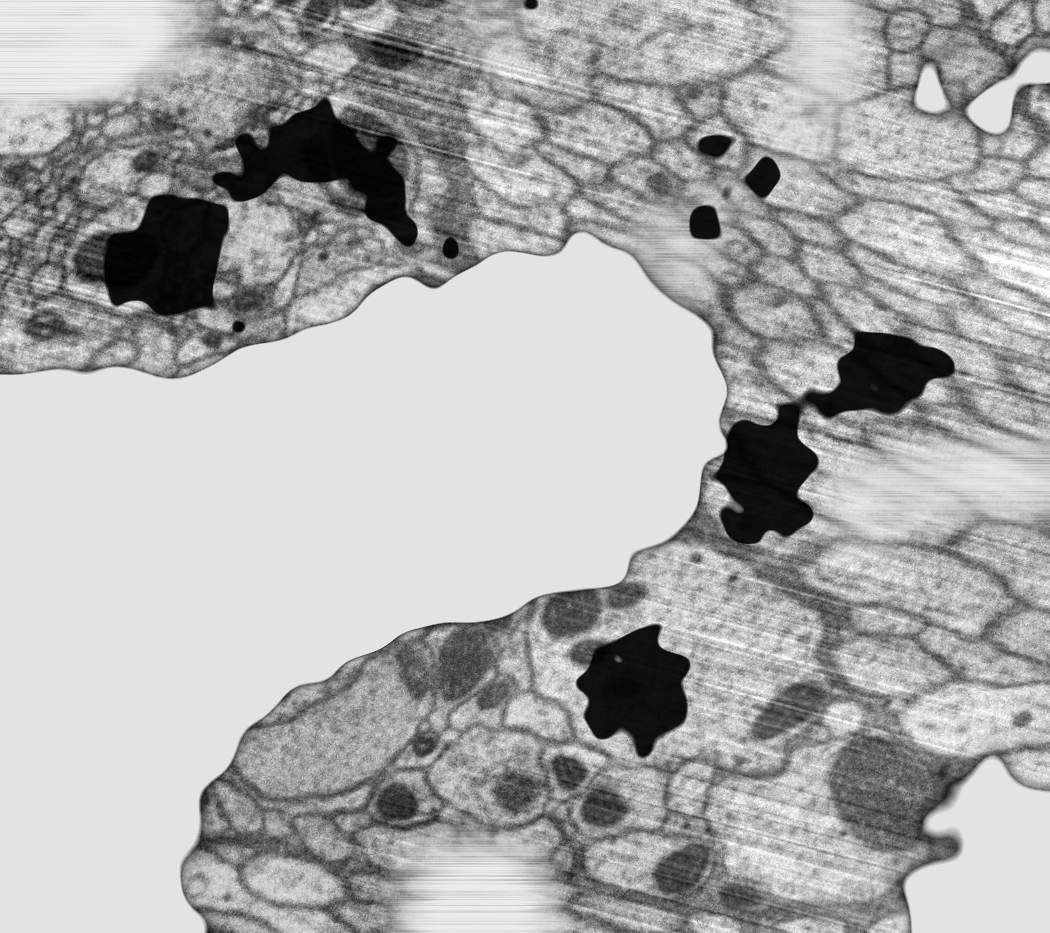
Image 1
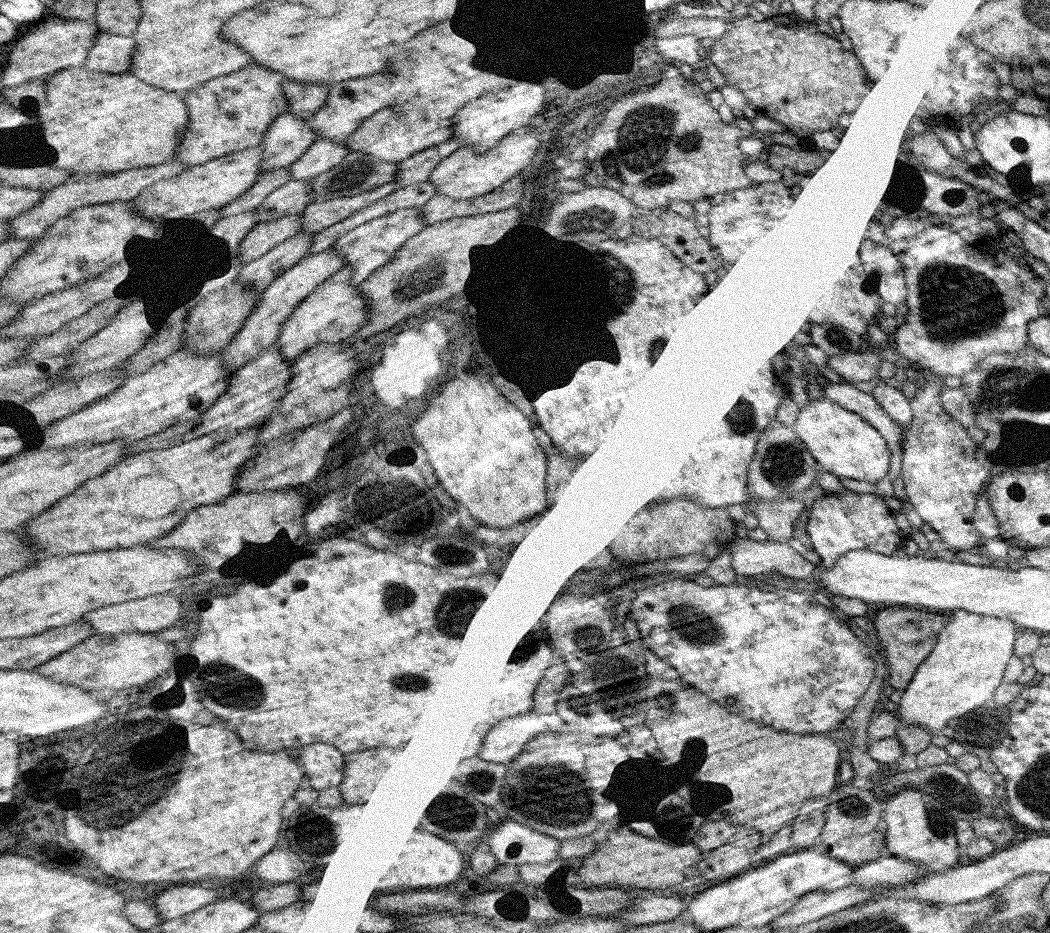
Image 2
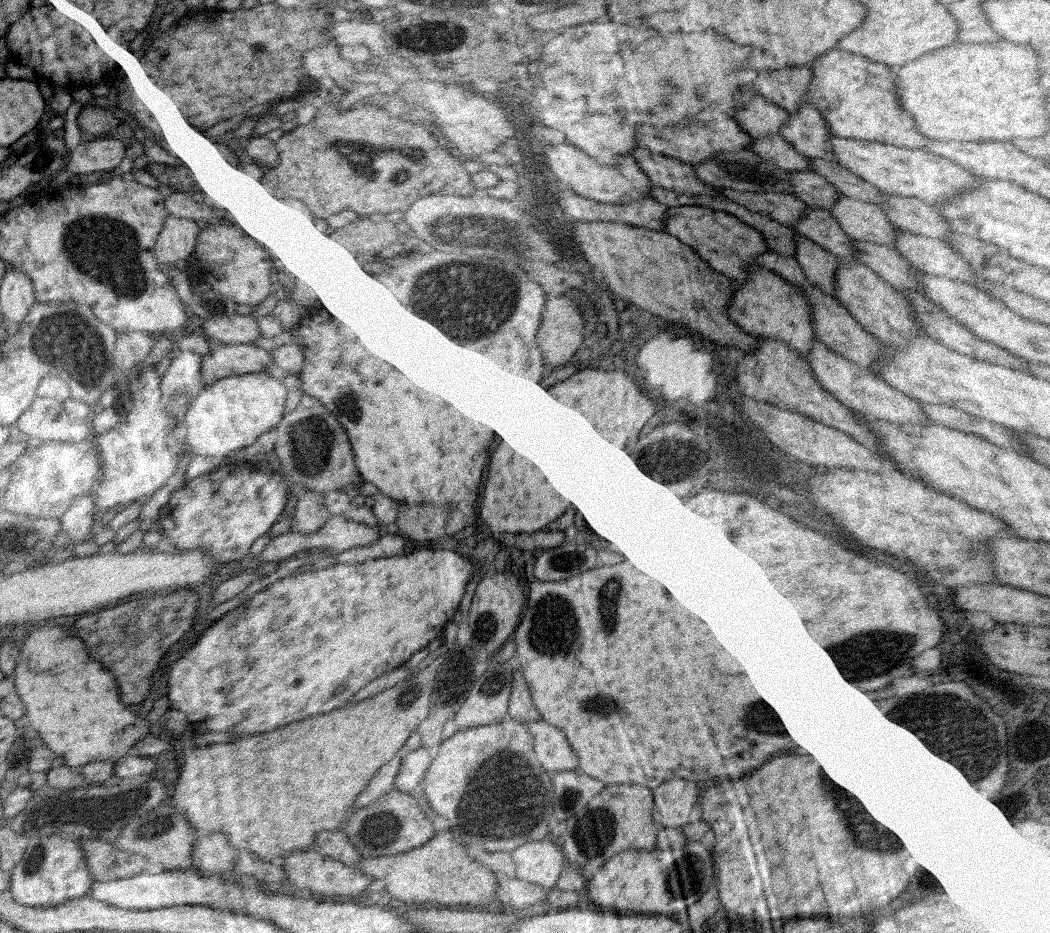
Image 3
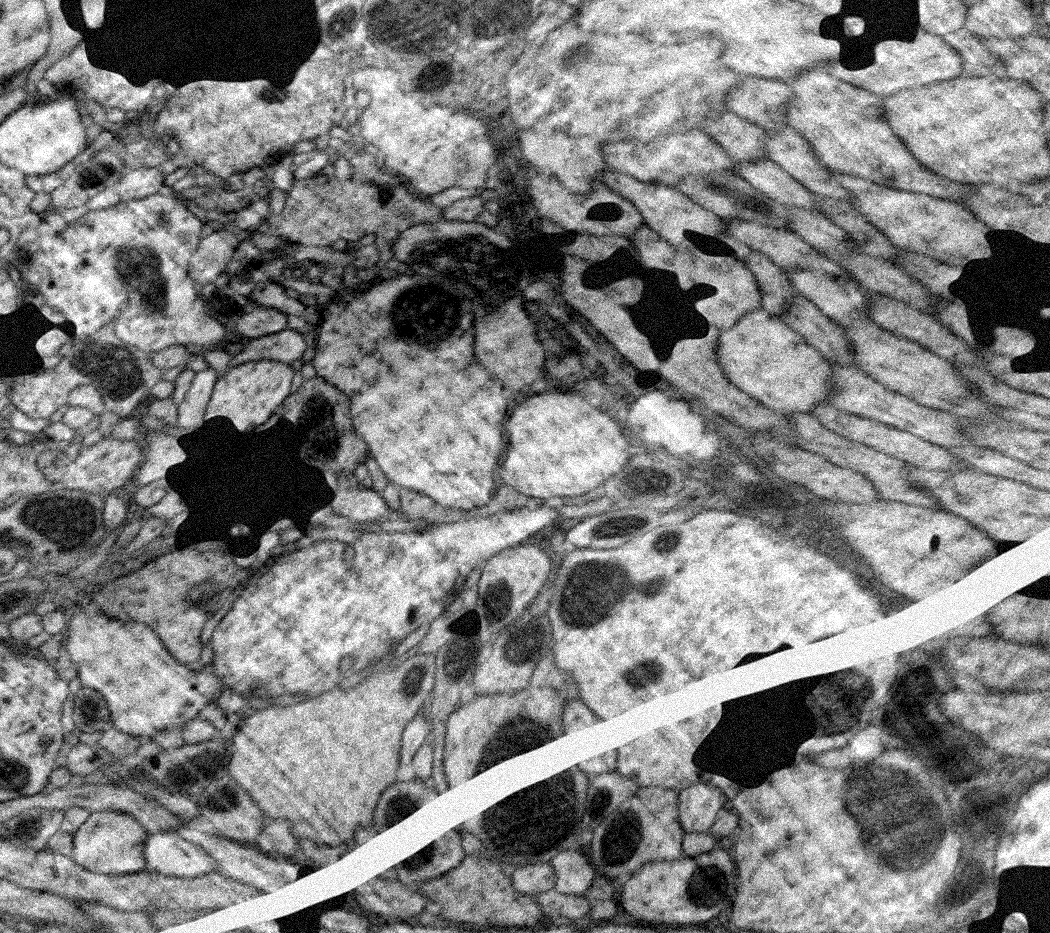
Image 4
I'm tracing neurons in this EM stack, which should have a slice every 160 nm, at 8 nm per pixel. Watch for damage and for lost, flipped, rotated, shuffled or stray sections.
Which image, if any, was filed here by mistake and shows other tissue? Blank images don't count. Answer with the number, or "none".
none

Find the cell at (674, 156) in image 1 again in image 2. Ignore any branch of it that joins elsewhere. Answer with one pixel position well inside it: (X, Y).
(322, 156)

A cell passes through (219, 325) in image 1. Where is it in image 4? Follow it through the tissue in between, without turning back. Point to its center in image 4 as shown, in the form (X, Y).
(262, 322)

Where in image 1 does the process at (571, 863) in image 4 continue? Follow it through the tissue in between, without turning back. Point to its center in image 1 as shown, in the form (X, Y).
(536, 843)

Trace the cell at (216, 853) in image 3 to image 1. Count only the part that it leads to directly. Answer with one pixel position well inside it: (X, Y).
(245, 816)

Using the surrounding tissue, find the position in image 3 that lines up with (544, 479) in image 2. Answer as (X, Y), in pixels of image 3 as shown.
(479, 497)

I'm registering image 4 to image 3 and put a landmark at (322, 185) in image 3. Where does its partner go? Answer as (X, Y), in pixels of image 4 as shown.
(317, 217)

